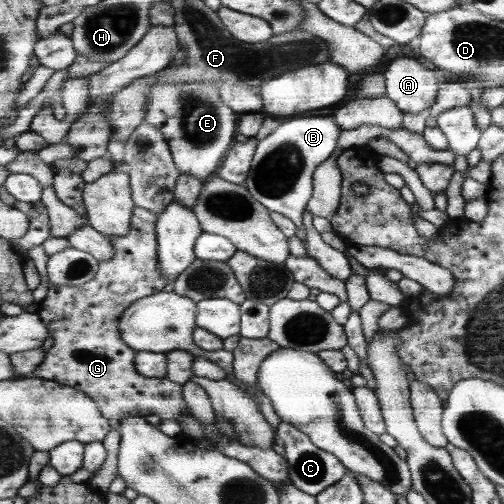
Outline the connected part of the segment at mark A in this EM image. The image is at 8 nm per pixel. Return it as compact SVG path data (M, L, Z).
M396 58L390 62L390 66L383 73L385 78L385 94L401 111L411 113L426 112L438 98L438 92L442 86L442 80L436 70L428 70L424 64L412 60L412 58Z

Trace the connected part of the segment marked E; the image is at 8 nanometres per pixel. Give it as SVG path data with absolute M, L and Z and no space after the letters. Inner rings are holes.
M158 81L152 89L149 100L149 111L145 122L157 126L169 140L176 164L183 173L190 173L203 181L208 181L218 175L223 167L228 153L234 147L236 132L236 111L227 101L223 100L220 87L212 83L186 83L184 85L174 81Z

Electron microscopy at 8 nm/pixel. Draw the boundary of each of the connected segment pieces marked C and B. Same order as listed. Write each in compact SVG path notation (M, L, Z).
M282 421L282 424L279 424L277 428L276 434L279 435L280 440L284 440L281 450L289 464L289 479L296 485L296 488L318 496L322 490L328 488L332 483L338 482L348 472L336 456L312 444L309 436L298 430L293 424L286 424Z
M298 116L282 122L271 134L258 141L243 184L260 204L289 218L297 228L305 229L302 214L313 191L312 174L319 164L332 156L341 131L331 116Z

